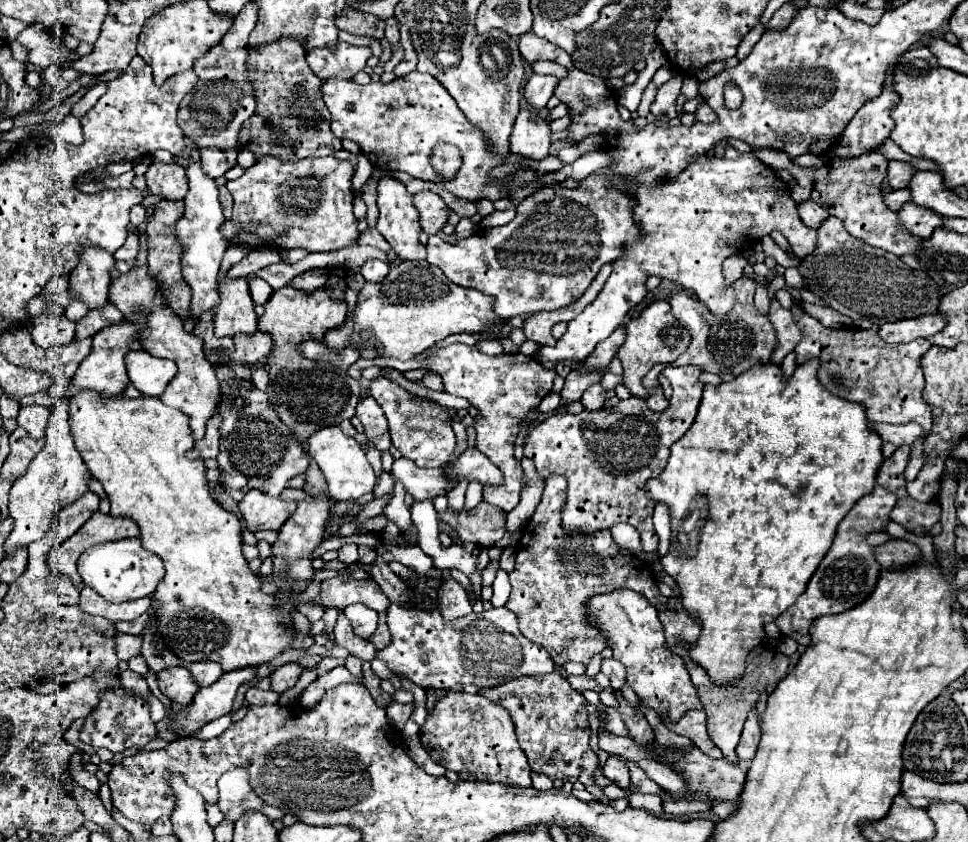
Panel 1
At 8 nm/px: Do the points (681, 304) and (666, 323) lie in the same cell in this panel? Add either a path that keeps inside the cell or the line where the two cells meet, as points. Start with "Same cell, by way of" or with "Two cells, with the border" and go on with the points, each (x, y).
Two cells, with the border (667, 298), (667, 301), (671, 304), (673, 315), (688, 329), (691, 336), (688, 349), (677, 361), (672, 362), (672, 365)

